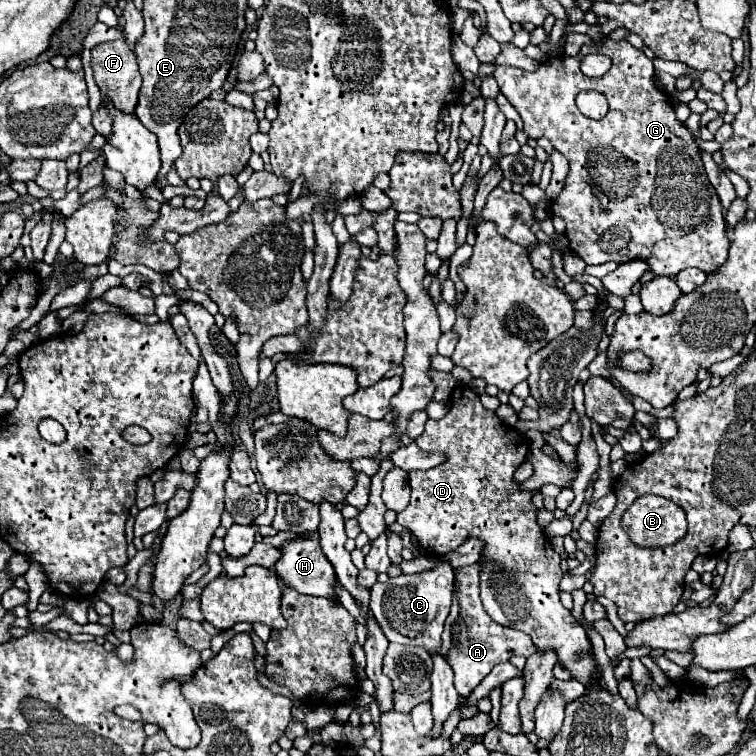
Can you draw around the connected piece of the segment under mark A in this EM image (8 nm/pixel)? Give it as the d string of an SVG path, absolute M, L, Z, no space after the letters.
M481 563L455 569L455 583L459 589L459 603L461 603L461 613L459 613L461 633L457 637L457 645L453 645L449 649L447 661L449 661L451 669L455 671L455 689L463 697L469 695L495 665L505 663L515 655L529 657L535 653L535 645L531 645L531 639L527 633L497 625L485 613L481 599L479 599L479 571L481 571Z

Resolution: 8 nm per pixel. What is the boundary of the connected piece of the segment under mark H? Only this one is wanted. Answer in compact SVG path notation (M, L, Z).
M289 539L283 543L281 549L281 561L277 561L275 571L283 579L285 585L291 585L299 593L317 595L317 597L331 597L335 599L335 573L329 561L325 561L325 553L321 553L321 545L315 539Z

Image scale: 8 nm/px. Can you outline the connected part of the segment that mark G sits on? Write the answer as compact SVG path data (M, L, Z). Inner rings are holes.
M607 39L605 43L599 43L599 49L597 45L585 45L575 57L549 57L533 73L515 67L497 67L493 77L497 79L501 93L521 115L525 123L523 131L533 139L547 137L551 145L567 157L569 175L559 197L551 201L551 213L565 221L565 237L569 239L569 247L587 265L599 265L607 261L625 263L641 257L649 263L653 273L671 277L687 267L697 267L705 273L711 273L725 263L729 239L725 231L723 207L705 175L693 133L675 119L667 95L653 83L653 61L643 51L635 49L627 39ZM591 47L611 57L611 69L595 79L585 77L579 69L583 55L587 55ZM585 89L605 93L609 101L609 113L603 119L589 119L577 109L575 97ZM603 193L625 193L625 197L607 199Z

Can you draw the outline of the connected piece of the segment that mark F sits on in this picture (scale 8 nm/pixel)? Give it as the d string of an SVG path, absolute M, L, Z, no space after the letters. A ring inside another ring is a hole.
M109 41L93 47L91 55L93 75L101 93L109 97L117 109L133 113L141 87L135 53L125 41Z

